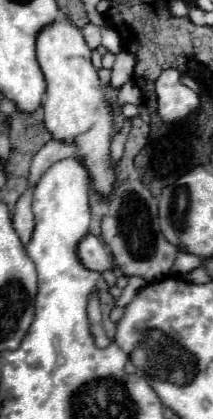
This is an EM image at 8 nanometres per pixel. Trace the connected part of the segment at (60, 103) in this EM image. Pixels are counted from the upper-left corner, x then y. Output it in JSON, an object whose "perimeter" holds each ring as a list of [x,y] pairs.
{"perimeter":[[[55,20],[41,34],[37,36],[37,60],[43,70],[45,82],[47,82],[47,92],[45,92],[45,126],[57,140],[69,140],[79,144],[79,158],[89,166],[91,172],[91,182],[93,188],[99,190],[101,194],[109,194],[115,182],[113,168],[109,166],[109,142],[111,142],[111,128],[113,128],[113,110],[105,100],[105,90],[99,82],[97,70],[91,64],[91,50],[81,34],[81,30],[71,22],[71,20]]]}

